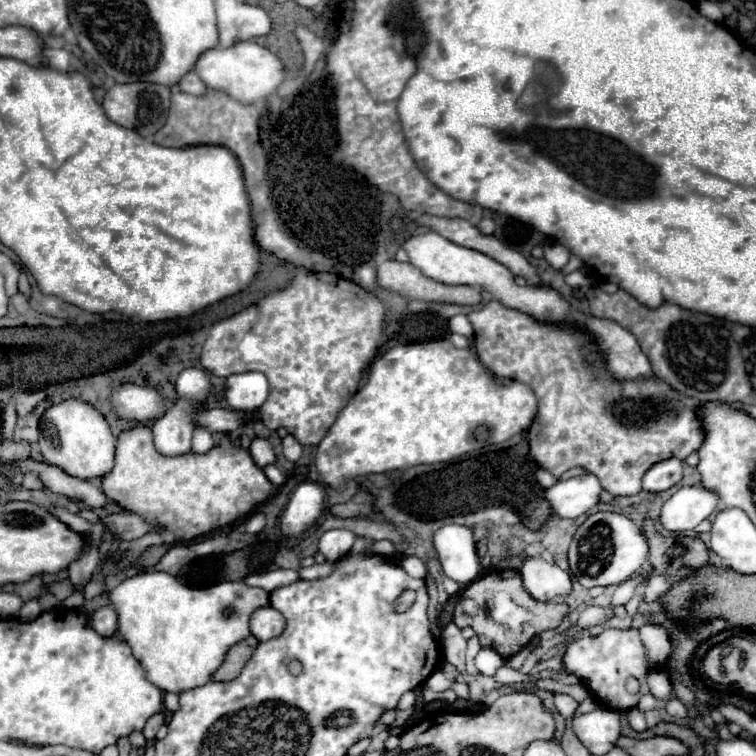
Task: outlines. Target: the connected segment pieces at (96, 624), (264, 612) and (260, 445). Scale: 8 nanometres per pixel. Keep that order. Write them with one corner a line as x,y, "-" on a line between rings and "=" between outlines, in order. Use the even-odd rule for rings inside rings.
110,605
100,607
92,613
92,629
102,637
114,637
116,635
116,627
118,627
116,621
118,621
116,611
=
258,607
250,619
250,633
258,641
268,641
268,639
280,635
284,625
286,625
286,621
280,615
280,611
276,611
272,607
=
256,437
256,439
252,441
250,455
252,455
252,459
256,461
258,467
264,467
264,465
268,465
268,463
276,463
276,455
274,455
274,451
272,451
272,445
270,445
270,441
264,439
264,437

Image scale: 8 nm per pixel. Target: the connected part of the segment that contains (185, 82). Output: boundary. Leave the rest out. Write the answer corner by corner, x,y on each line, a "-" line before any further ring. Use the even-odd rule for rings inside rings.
188,71
188,75
184,75
184,79
180,79
176,83
176,89
184,91
184,93
192,93
192,95
204,95
206,93
206,85
200,81
200,77
194,71

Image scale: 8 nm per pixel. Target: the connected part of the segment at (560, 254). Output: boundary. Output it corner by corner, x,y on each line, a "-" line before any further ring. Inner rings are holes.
546,243
544,245
544,259
550,263
550,267
560,271
568,263
570,251
558,243

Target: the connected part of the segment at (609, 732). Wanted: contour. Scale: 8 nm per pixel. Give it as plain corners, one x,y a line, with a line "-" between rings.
598,707
574,719
574,731
592,755
606,755
620,737
620,711

